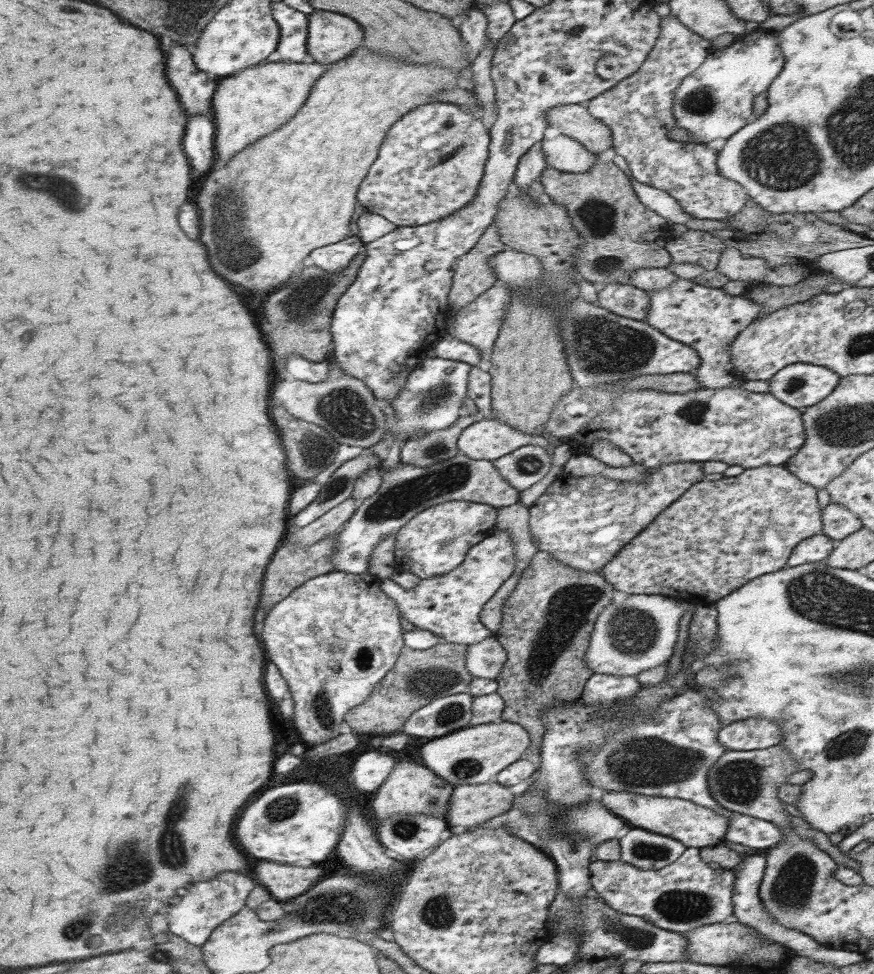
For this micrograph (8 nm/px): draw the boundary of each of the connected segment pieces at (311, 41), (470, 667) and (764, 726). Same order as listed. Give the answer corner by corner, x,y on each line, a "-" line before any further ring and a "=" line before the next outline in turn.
320,9
308,17
308,51
318,63
339,62
363,46
365,33
354,18
=
494,636
466,645
467,671
473,677
496,681
505,661
505,649
=
751,717
732,722
718,731
718,741
727,751
759,750
784,740
780,724
775,719

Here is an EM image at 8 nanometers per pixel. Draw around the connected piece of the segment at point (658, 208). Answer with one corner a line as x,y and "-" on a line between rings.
633,176
629,177
629,184
637,201
647,208
646,210
651,210
661,218
667,218
670,224
685,224
691,220
691,216
684,213
675,198
667,192
641,184

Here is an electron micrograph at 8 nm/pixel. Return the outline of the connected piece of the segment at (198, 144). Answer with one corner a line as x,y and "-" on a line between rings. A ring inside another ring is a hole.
213,113
209,116
191,116
189,134
185,136
185,152
193,162
197,176
208,174
216,167
216,124

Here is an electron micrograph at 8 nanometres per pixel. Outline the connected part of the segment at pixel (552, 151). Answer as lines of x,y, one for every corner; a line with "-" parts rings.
565,135
541,140
547,166
559,172
587,172
597,164
597,156
589,152
580,142

